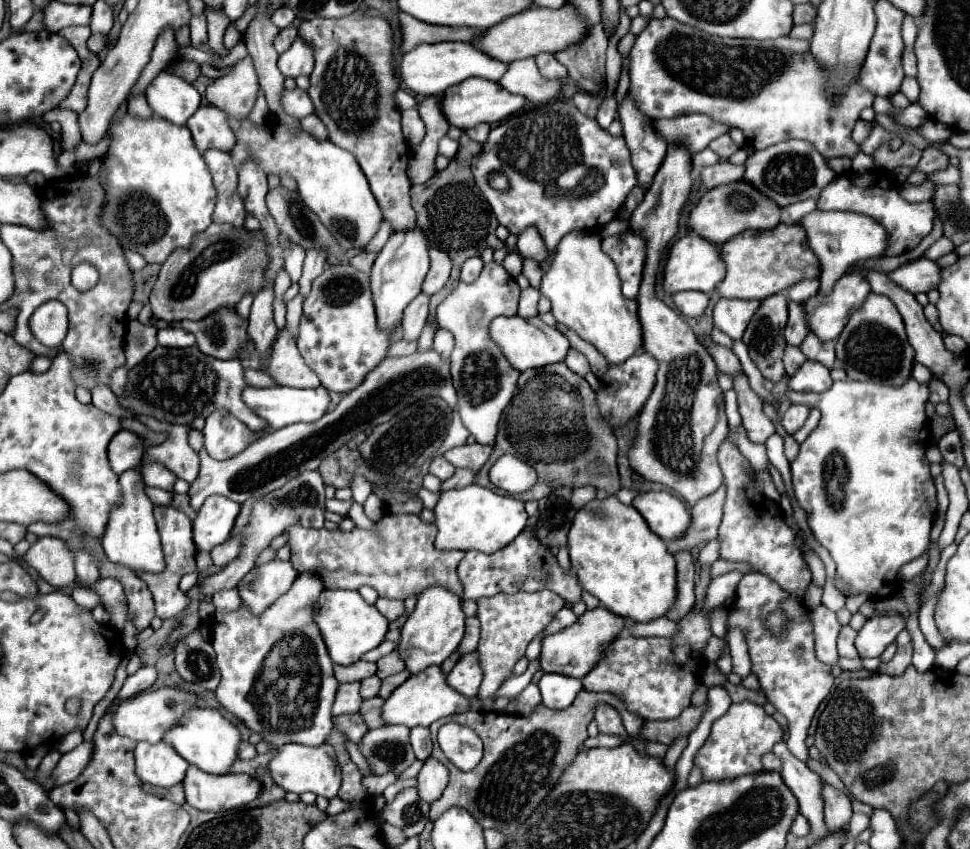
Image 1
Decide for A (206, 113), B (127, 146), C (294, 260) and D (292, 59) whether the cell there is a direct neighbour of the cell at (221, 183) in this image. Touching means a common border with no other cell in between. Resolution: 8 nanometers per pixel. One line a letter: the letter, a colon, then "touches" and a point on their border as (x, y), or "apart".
A: touches (215, 148)
B: touches (212, 182)
C: apart
D: apart

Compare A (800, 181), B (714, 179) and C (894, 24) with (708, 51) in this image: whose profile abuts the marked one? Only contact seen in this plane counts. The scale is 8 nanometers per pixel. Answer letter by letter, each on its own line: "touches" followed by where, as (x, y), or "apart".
A: touches (795, 138)
B: apart
C: touches (865, 88)

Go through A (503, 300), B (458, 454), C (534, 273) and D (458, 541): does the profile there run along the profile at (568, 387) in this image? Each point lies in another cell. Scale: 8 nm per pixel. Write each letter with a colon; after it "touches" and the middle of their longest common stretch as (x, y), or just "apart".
A: touches (506, 407)
B: touches (487, 460)
C: apart
D: touches (484, 486)

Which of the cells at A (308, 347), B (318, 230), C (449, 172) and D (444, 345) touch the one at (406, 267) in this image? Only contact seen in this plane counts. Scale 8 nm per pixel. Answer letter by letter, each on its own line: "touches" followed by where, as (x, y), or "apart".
A: touches (375, 308)
B: apart
C: touches (423, 232)
D: apart

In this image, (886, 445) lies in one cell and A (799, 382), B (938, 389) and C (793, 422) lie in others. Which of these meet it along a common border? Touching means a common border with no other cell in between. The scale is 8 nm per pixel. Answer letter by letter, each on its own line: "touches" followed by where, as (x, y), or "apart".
A: touches (814, 392)
B: touches (930, 391)
C: touches (801, 402)

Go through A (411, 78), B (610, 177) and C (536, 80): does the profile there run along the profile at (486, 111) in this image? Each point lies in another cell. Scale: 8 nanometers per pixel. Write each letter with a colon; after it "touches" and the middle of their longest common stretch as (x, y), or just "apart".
A: touches (469, 78)
B: touches (510, 115)
C: touches (512, 93)

